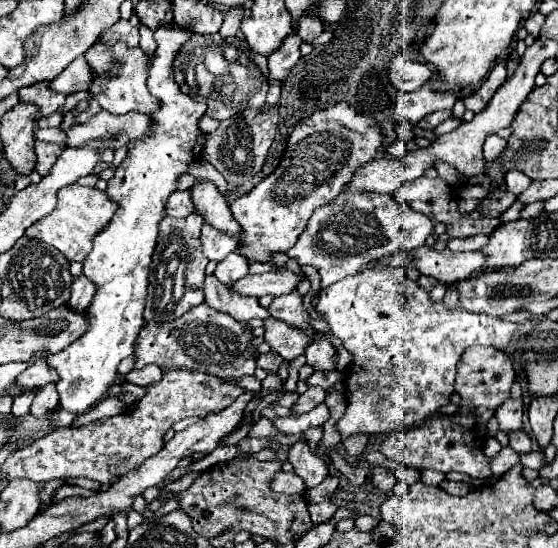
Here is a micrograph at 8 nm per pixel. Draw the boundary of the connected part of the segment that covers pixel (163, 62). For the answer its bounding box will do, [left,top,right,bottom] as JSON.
[25,28,207,416]

